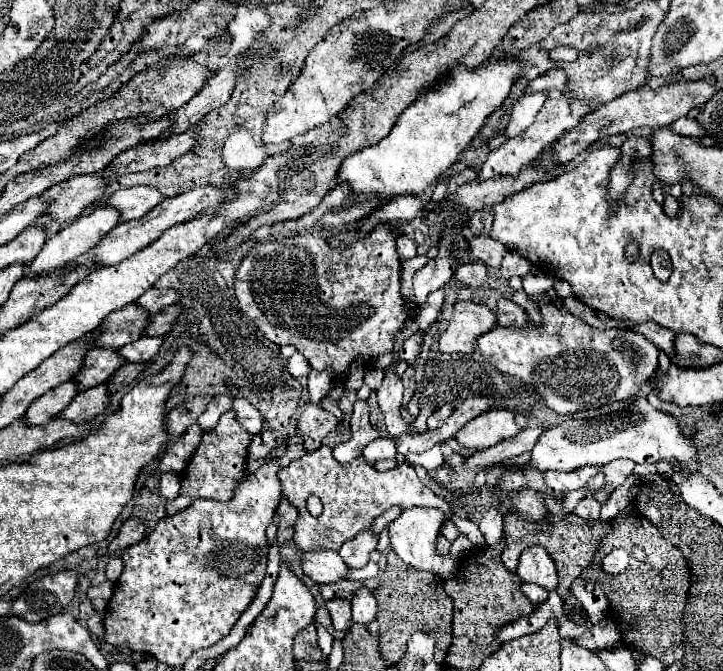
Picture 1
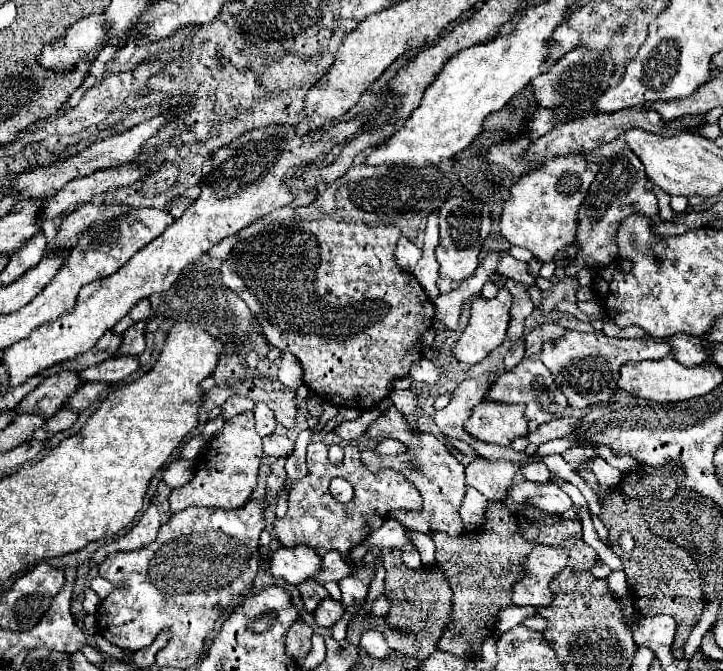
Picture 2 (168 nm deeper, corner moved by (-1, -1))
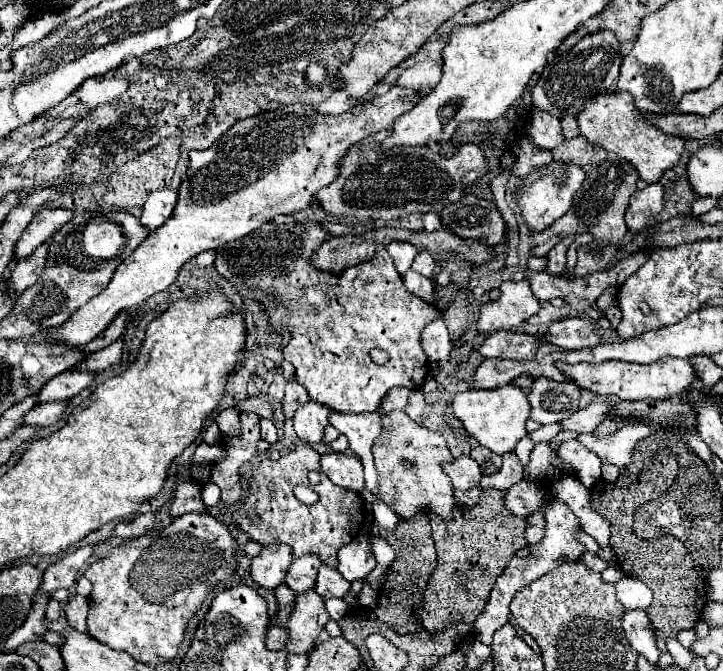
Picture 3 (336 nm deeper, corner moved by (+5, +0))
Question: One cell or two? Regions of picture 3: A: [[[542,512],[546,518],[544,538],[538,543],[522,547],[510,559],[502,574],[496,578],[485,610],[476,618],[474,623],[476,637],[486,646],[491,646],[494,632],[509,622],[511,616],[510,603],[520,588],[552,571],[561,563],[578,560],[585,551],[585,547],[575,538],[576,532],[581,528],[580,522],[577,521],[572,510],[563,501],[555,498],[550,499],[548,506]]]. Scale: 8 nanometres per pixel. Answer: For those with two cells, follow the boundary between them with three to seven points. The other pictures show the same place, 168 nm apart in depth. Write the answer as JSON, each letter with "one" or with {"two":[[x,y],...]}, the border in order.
{"A":"one"}

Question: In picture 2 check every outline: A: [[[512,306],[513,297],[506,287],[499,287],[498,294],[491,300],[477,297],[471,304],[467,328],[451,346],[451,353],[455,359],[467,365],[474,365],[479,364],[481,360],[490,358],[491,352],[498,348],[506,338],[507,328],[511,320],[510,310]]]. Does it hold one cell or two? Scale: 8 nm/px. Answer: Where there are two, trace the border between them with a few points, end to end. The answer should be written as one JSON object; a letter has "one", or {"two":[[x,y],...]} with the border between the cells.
{"A":"one"}

